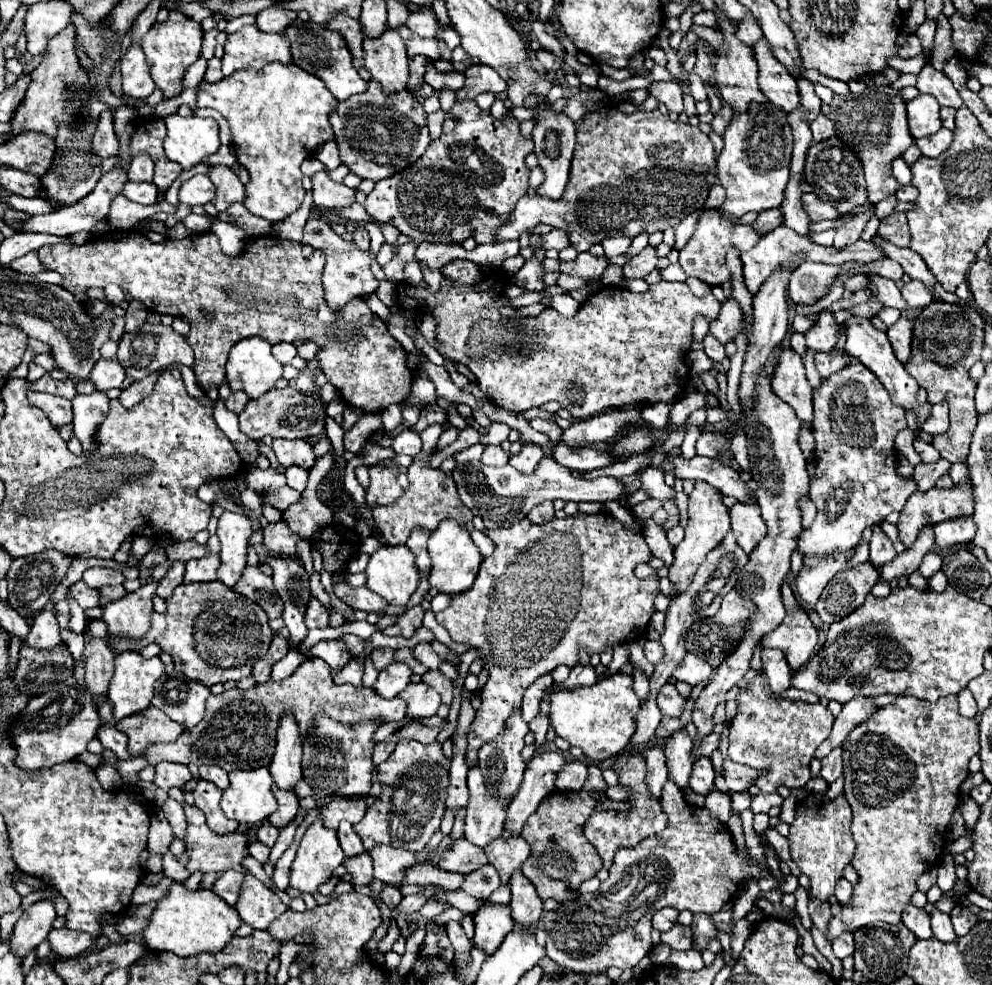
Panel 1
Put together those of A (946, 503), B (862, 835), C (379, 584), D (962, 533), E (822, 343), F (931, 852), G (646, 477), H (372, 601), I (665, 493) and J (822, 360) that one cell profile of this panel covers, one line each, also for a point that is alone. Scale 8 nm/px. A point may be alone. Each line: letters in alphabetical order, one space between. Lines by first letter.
A
B F
C
D
E
G I
H
J

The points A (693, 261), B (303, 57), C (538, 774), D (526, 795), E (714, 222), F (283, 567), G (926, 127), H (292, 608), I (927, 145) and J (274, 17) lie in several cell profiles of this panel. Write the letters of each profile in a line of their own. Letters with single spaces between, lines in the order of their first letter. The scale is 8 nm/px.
A E
B
C D
F H
G
I
J

